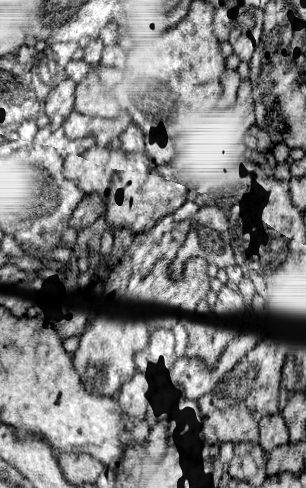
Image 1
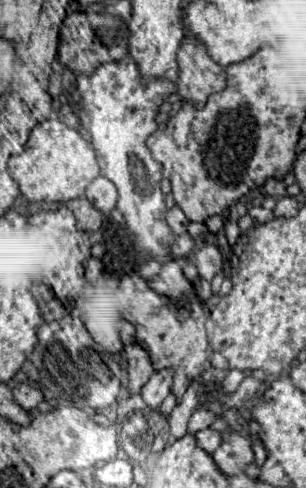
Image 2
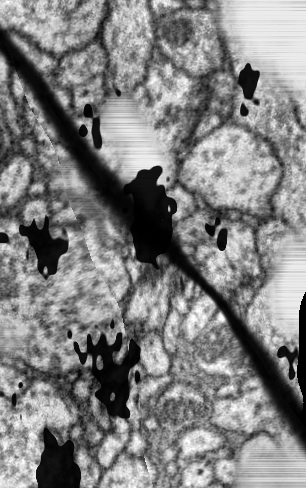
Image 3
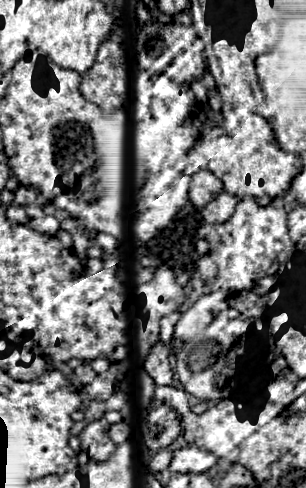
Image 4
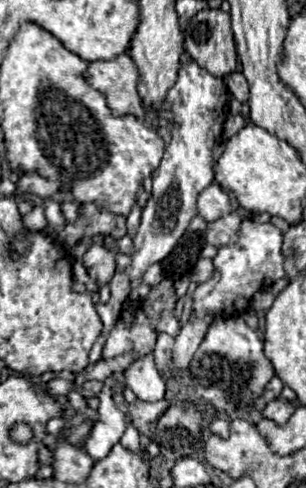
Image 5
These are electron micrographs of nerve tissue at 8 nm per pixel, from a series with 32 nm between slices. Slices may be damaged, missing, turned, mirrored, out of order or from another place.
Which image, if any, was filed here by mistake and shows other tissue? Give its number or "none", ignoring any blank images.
1

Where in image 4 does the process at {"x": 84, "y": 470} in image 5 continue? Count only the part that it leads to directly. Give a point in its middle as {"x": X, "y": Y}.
{"x": 96, "y": 444}

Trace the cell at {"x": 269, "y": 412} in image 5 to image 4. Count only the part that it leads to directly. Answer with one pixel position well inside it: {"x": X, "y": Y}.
{"x": 281, "y": 391}

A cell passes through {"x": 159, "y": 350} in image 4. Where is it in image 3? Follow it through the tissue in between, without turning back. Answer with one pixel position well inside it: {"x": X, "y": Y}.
{"x": 171, "y": 331}

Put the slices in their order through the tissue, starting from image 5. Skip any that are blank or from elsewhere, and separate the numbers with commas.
5, 3, 2, 4

